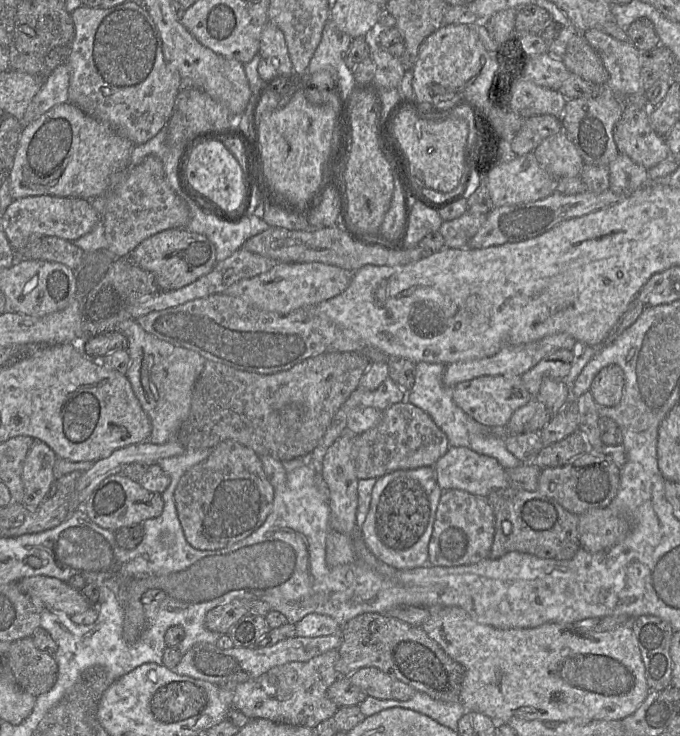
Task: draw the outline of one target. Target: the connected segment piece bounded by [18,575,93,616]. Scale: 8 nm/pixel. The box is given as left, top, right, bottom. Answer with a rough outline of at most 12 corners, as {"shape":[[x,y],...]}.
{"shape":[[54,577],[18,585],[51,611],[71,616],[93,607],[81,591]]}

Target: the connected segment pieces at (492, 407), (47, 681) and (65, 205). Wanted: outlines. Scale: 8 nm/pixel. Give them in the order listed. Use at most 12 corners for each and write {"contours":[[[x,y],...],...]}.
{"contours":[[[518,375],[453,386],[455,404],[490,428],[506,428],[532,398]],[[31,636],[12,642],[7,663],[36,697],[58,678],[54,656]],[[28,196],[3,229],[16,253],[31,240],[73,242],[99,219],[87,199]]]}

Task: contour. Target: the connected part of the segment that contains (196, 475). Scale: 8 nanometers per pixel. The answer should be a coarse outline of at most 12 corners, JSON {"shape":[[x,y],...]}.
{"shape":[[236,441],[181,476],[187,542],[245,539],[274,494],[259,456]]}

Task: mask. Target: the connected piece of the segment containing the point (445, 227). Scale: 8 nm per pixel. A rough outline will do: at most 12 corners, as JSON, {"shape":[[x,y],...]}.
{"shape":[[486,214],[443,221],[439,232],[448,248],[467,248]]}

